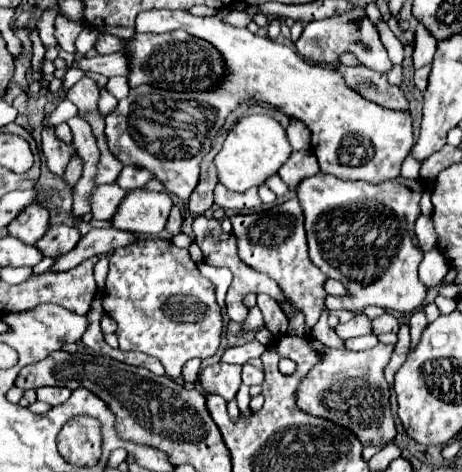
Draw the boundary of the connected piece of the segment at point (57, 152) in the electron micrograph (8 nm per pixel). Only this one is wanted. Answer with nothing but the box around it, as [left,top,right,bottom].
[42,125,76,179]

